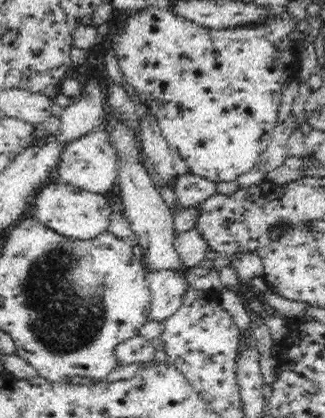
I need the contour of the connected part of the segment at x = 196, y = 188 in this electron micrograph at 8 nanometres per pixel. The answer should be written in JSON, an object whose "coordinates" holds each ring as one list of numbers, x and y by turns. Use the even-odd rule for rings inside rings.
{"coordinates":[[177,175,175,194,183,208,193,208,203,204,218,193,216,184,199,175]]}

